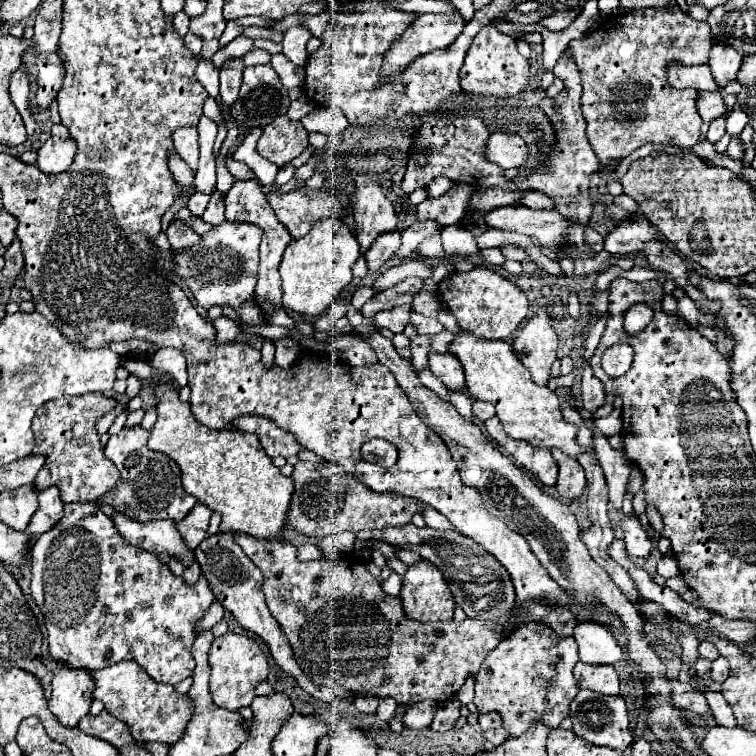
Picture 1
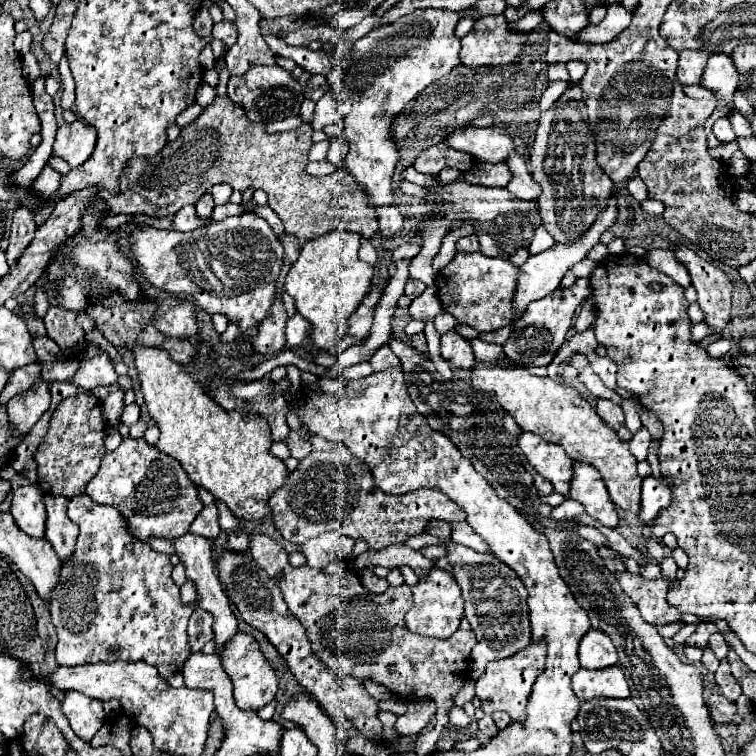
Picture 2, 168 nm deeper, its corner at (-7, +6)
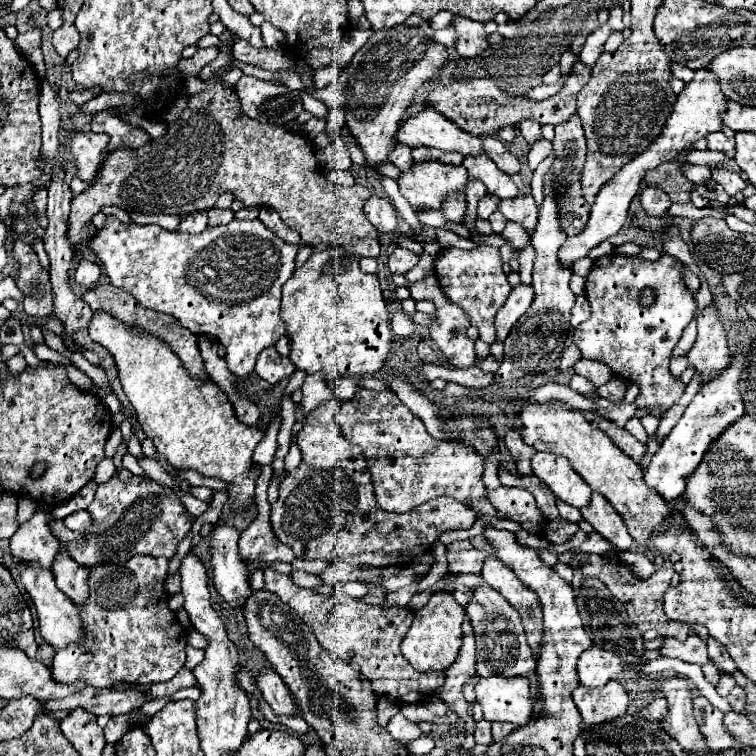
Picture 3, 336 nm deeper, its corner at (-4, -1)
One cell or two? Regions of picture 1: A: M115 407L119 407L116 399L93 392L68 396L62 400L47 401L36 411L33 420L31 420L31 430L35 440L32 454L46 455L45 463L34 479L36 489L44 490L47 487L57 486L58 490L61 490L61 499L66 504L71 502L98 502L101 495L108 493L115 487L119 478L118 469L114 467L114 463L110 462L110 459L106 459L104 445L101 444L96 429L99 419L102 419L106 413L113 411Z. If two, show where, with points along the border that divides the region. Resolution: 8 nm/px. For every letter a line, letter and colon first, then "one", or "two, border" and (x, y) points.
A: one

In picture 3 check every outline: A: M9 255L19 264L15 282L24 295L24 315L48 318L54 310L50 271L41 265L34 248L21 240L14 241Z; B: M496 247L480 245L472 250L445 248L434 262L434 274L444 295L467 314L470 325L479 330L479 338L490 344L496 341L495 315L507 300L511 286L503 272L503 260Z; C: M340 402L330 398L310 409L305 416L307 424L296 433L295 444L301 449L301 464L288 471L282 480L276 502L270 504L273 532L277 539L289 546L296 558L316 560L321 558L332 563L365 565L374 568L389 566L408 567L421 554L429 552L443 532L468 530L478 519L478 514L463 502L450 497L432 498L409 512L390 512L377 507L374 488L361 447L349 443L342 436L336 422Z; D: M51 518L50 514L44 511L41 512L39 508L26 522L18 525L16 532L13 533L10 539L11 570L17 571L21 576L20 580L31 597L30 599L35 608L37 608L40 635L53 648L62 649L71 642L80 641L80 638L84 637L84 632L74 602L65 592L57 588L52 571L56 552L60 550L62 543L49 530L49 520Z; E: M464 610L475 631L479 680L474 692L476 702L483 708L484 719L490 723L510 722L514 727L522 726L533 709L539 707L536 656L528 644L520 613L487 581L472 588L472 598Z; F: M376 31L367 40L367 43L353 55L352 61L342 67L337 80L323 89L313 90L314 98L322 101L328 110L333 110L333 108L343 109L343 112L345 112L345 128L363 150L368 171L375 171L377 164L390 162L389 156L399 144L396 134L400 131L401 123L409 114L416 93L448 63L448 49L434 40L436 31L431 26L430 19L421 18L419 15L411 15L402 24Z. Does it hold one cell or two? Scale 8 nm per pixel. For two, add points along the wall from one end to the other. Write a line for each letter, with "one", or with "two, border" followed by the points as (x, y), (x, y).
A: one
B: one
C: one
D: two, border (12, 556), (14, 555), (20, 560), (33, 560), (51, 569)
E: two, border (479, 677), (494, 674), (526, 676), (531, 685), (534, 708)
F: one

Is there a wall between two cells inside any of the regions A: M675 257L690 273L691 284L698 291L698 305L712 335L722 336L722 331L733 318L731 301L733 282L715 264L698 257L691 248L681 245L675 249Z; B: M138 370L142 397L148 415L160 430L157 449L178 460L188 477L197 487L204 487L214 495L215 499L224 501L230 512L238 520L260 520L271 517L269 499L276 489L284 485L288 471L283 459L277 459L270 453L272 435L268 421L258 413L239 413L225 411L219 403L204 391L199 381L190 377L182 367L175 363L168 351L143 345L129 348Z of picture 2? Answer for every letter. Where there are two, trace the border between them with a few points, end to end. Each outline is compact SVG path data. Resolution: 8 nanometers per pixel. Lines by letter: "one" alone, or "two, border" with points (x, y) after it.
A: one
B: one

